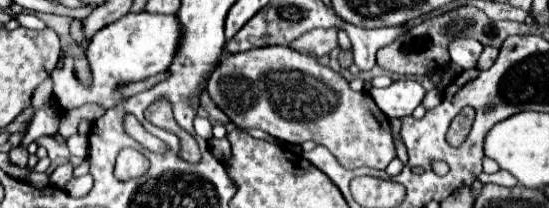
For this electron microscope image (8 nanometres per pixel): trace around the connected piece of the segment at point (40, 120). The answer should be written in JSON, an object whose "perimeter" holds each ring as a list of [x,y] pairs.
{"perimeter":[[[49,100],[41,110],[35,112],[31,126],[28,127],[20,145],[27,147],[39,136],[53,136],[59,128],[59,118],[61,118],[61,112],[59,108],[55,108],[55,100]]]}

